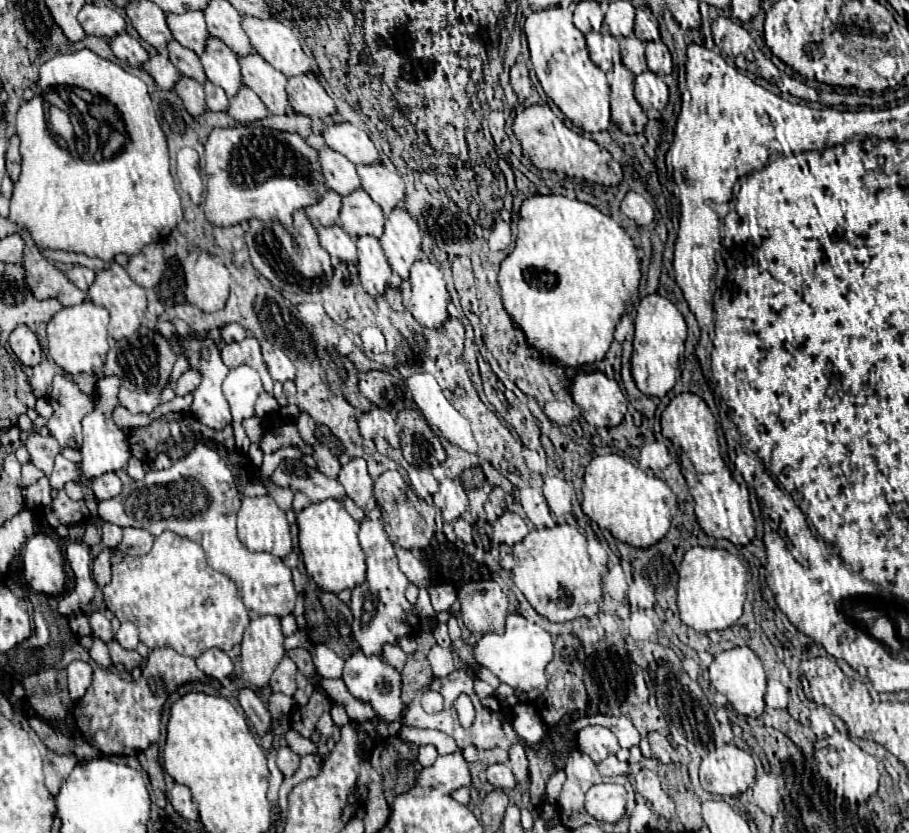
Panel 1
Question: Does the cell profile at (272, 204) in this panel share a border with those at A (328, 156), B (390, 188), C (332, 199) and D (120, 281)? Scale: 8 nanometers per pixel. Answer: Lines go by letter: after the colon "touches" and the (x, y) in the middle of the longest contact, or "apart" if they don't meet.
A: touches (322, 171)
B: apart
C: touches (317, 202)
D: apart

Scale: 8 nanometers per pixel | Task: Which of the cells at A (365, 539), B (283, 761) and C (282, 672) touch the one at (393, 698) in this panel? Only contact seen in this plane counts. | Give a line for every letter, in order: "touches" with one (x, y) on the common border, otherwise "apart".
A: touches (369, 655)
B: apart
C: apart

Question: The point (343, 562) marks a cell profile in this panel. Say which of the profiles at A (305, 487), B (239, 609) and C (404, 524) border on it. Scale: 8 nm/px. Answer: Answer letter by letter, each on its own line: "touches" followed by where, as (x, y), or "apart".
A: touches (327, 498)
B: apart
C: apart

